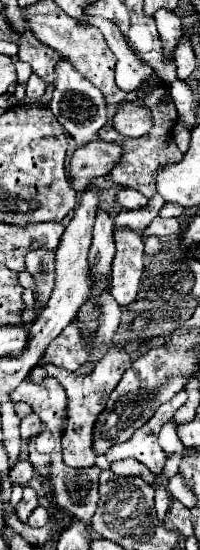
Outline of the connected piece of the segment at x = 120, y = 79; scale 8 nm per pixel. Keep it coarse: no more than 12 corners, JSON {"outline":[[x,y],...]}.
{"outline":[[96,17],[118,59],[116,85],[136,89],[154,69],[136,57],[116,23]]}

